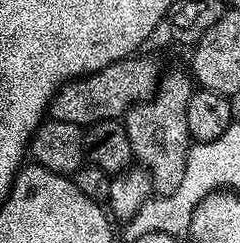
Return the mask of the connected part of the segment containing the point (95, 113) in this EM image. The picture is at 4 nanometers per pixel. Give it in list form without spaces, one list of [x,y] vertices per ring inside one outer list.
[[[139,57],[123,58],[97,72],[86,74],[83,78],[66,82],[51,98],[50,117],[90,128],[96,122],[104,122],[110,118],[122,119],[136,102],[154,98],[155,91],[159,89],[161,69],[153,59]]]

